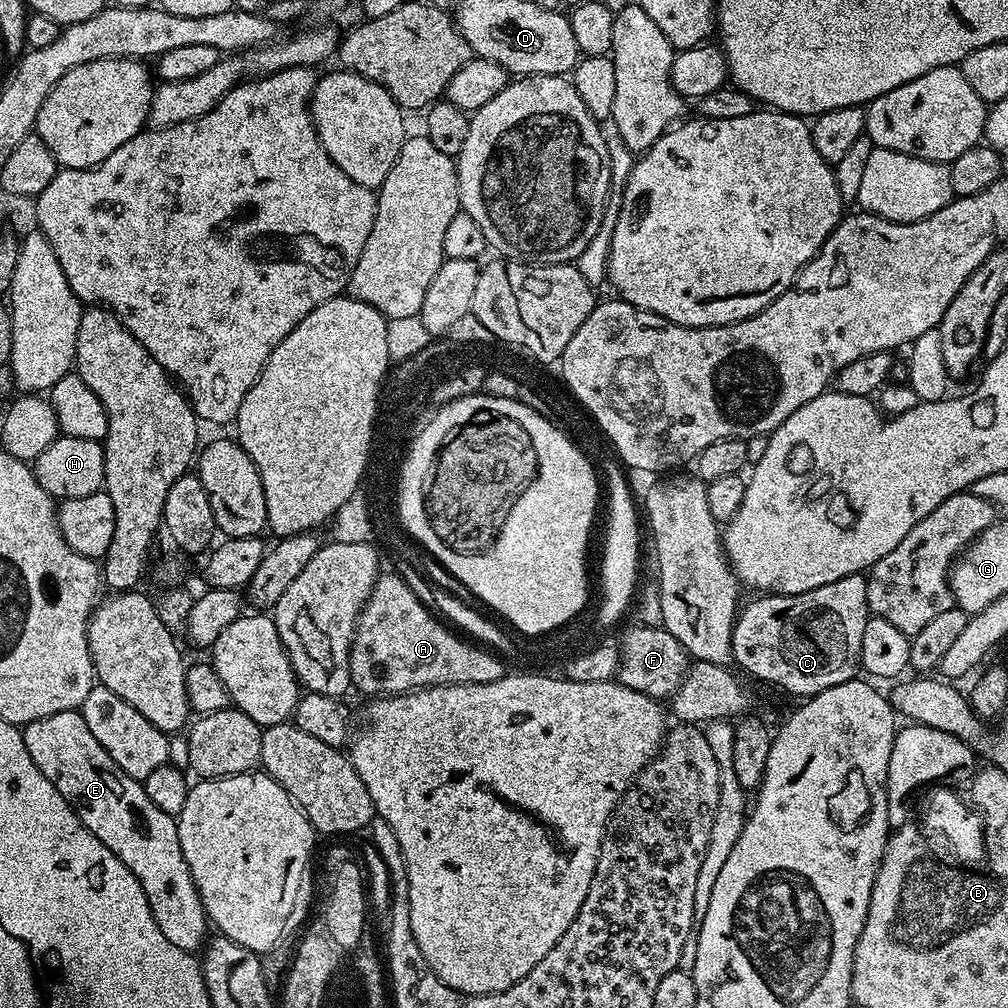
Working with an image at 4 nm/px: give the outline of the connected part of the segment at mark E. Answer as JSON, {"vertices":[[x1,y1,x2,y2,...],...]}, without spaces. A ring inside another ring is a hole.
{"vertices":[[79,711,50,714,46,718,38,718,34,722,23,725,26,750,30,750,30,758,34,758,34,766,54,782,58,794,66,798,66,802,76,811,81,824,109,848,118,859,125,864,138,878,142,890,146,894,146,902,150,902,150,910,154,914,154,922,158,922,158,930,162,930,169,942,174,942,182,950,195,953,205,943,210,932,210,921,204,913,202,898,194,886,194,878,190,874,190,866,186,866,186,858,182,858,182,842,178,842,178,826,176,817,158,810,150,797,146,795,143,783,130,774,123,772,102,750,98,738,90,734,90,726,86,726,83,715]]}

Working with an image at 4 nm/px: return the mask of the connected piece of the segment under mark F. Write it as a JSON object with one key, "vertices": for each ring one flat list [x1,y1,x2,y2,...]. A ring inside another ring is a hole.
{"vertices":[[663,626,639,627,630,629,624,636,618,680,630,690,638,690,662,702,671,697,678,686,682,686,685,676,688,675,690,657,678,639]]}

